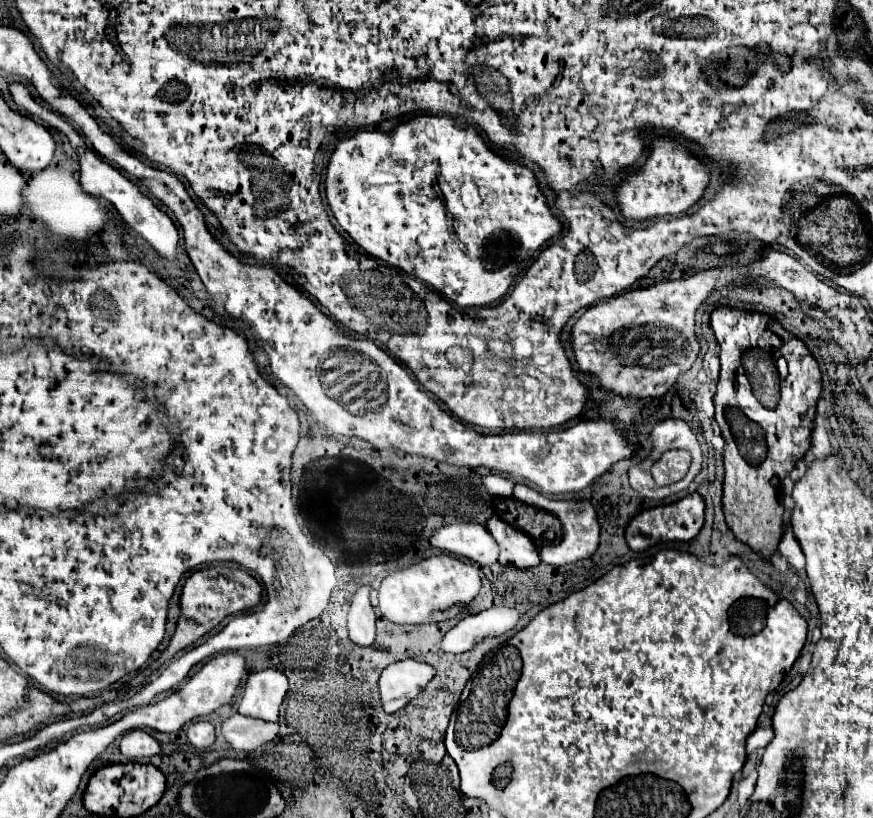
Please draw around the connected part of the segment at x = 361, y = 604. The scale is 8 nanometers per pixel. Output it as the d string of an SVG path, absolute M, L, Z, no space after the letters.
M363 585L357 589L351 601L349 619L347 619L349 637L357 645L373 645L375 641L375 611L369 603L369 587Z

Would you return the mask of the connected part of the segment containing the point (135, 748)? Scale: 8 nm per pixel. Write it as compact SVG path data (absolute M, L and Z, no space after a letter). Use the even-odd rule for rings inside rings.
M135 729L135 731L129 731L127 735L123 735L119 749L127 759L151 757L151 755L159 753L159 743L147 731Z

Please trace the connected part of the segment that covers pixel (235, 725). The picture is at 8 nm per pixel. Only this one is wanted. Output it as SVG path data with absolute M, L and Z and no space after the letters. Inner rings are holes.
M235 713L223 723L223 735L233 745L233 749L255 751L257 747L273 741L279 733L279 723L269 723L263 719L253 719Z

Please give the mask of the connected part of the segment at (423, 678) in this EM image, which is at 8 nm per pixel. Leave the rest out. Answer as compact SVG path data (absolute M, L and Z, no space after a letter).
M415 659L397 661L383 669L379 679L381 701L387 713L395 713L417 697L435 677L435 667Z

